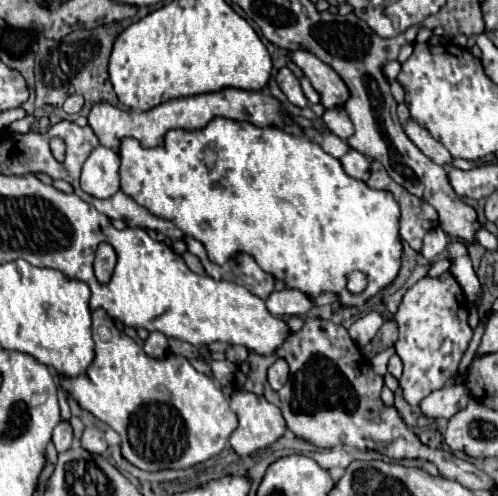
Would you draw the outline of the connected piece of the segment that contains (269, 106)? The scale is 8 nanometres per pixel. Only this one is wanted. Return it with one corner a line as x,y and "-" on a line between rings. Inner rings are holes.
225,88
219,92
211,92
211,94
169,100
149,112
133,112
133,110
125,112
111,104
99,102
99,104
93,104
93,108
87,116
87,122
93,128
95,136
99,138
101,146
111,148
113,152
119,152
123,138
135,138
141,142
143,148
155,148
155,146
163,146
163,138
169,130
177,130
177,128
191,130
191,132
201,130
215,116
223,116
223,118
231,118
231,120
245,120
245,122
251,122
261,128
283,126
283,122
285,122
285,114
283,114
279,100
265,96
261,92
247,92
247,90
237,90
237,88

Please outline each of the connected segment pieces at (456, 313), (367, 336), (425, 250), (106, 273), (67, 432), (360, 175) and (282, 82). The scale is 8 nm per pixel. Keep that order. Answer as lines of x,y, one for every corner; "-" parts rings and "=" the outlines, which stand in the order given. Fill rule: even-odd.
451,272
437,278
425,276
405,292
393,320
399,326
395,352
403,360
399,386
411,406
419,404
433,390
443,388
451,380
451,374
457,372
473,334
467,324
467,314
467,302
459,304
459,284
=
369,312
367,316
363,316
361,320
357,320
351,328
349,328
349,336
357,342
359,348
363,348
381,328
383,318
377,312
=
433,228
431,232
427,232
427,236
423,238
423,248
421,248
421,254
427,258
427,260
433,260
435,256
439,256
449,244
449,236
441,230
441,228
=
107,242
99,244
95,252
95,276
101,284
107,284
113,276
117,264
117,255
113,247
=
59,422
53,430
53,444
55,444
57,452
69,450
71,442
73,442
73,430
71,430
69,422
=
349,150
343,158
341,158
341,164
345,168
345,172
357,180
363,180
367,182
369,180
369,166
371,166
371,160
367,156
363,156
361,152
357,150
=
281,68
279,74
277,74
277,84
279,88
283,90
283,94
287,96
287,100
299,108
305,108
309,106
309,100
305,98
303,90
301,90
301,84
299,80
295,78
295,74
289,70
289,68

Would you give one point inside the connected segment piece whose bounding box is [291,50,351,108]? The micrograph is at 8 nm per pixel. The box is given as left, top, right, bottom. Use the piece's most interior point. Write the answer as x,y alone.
333,92

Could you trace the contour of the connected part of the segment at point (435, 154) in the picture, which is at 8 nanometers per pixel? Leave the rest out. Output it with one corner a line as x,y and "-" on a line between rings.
409,118
403,128
405,128
405,134
409,136
409,140
411,140
425,156
429,156
435,164
445,166
445,164
449,164
449,162
453,160
453,156
449,154
449,150
447,150
439,140
435,140
423,126
419,126
413,118

